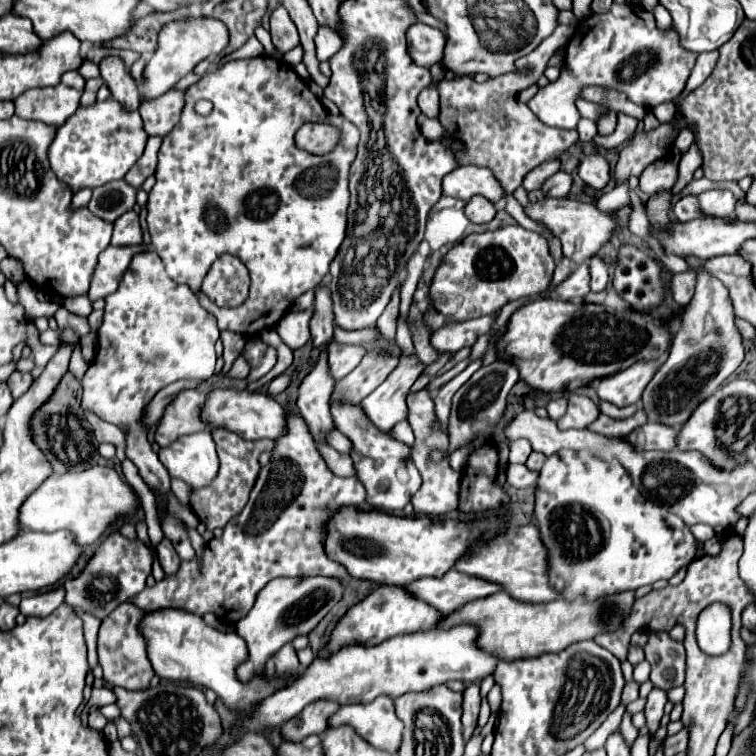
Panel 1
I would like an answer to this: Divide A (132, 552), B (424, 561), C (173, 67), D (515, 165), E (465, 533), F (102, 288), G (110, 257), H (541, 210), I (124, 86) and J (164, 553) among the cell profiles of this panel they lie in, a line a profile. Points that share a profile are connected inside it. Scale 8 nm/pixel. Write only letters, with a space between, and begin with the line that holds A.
A
B E
C
D
F G
H
I
J

